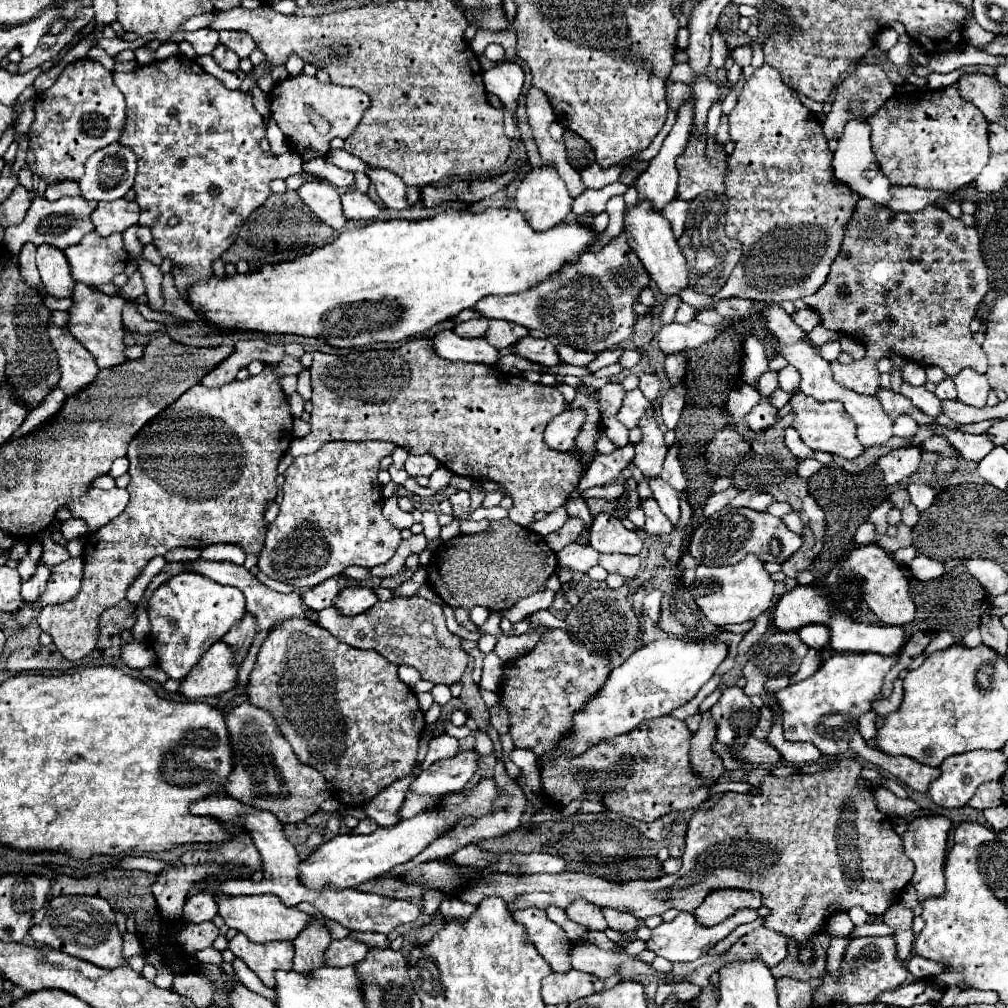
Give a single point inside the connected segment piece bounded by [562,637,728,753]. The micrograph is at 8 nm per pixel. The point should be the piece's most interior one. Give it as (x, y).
(665, 674)

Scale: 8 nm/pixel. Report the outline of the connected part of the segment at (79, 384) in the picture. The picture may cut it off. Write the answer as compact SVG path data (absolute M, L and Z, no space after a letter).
M64 311L52 313L52 327L48 327L48 335L52 339L52 345L56 347L62 371L58 387L66 397L80 393L96 379L100 371L96 367L96 361L92 359L92 353L70 335L68 313Z

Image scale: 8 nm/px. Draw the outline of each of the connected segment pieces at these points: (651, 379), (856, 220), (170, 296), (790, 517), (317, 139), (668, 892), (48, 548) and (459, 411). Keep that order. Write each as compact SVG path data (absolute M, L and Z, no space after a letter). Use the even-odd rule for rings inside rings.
M644 373L644 375L640 375L640 391L644 393L644 397L648 401L654 403L656 397L660 395L660 391L662 391L662 383L660 383L658 375L656 373Z
M860 199L852 221L848 223L844 247L836 263L832 263L828 281L816 295L804 297L804 303L820 313L824 327L842 331L866 347L864 359L844 365L844 373L834 373L834 379L844 387L874 397L880 391L880 371L876 363L894 353L910 361L914 359L922 367L938 365L948 377L954 377L964 367L986 373L986 355L970 337L970 323L980 301L990 291L986 261L986 255L980 251L978 231L966 227L944 209L930 207L916 215L904 215L890 209L878 209L870 199Z
M170 272L163 276L162 290L164 306L160 311L192 322L204 322L204 316L194 312L189 303L180 296Z
M792 511L792 513L788 513L786 517L784 517L784 523L786 523L786 527L790 529L790 531L794 531L794 533L802 533L802 529L804 529L804 523L802 523L802 519L800 519L800 515L796 513L796 511Z
M304 73L276 83L274 89L270 91L272 117L278 123L278 127L282 129L282 133L286 135L286 139L296 147L302 161L310 161L310 159L328 155L330 141L336 137L340 137L340 139L350 137L368 107L370 107L370 99L368 99L368 95L364 95L364 91L354 89L354 87L334 85L334 83L320 83L316 77L310 77ZM308 109L314 109L318 115L322 115L330 123L330 131L326 135L314 131Z
M840 759L836 765L828 767L828 769L822 769L818 773L812 773L812 775L788 775L788 777L772 777L772 775L766 775L762 785L758 787L758 793L724 793L724 797L708 811L704 809L698 809L694 813L694 817L690 819L690 825L688 825L688 835L686 835L686 849L684 849L684 855L682 855L682 865L680 865L680 871L674 873L674 875L664 875L660 879L654 879L654 881L628 881L628 883L612 883L612 881L604 881L600 877L594 877L594 875L586 875L586 873L538 873L538 875L504 875L504 873L492 873L492 875L478 875L478 877L472 877L454 897L462 899L462 901L468 901L468 903L482 903L482 899L486 897L500 897L504 899L506 903L510 903L510 911L518 911L518 909L526 909L526 907L542 907L546 909L548 905L558 905L560 909L566 909L570 903L574 903L576 899L584 899L592 905L598 905L598 907L612 907L616 911L624 911L624 913L632 913L632 915L662 915L666 909L678 909L678 911L688 911L688 913L694 913L694 909L704 901L704 897L716 889L756 889L762 893L762 899L764 899L764 907L770 909L770 915L764 917L764 927L776 931L776 933L782 933L784 937L788 939L794 939L794 943L798 945L798 957L800 957L800 963L804 965L812 965L814 963L814 943L812 943L812 937L816 933L820 933L824 929L824 925L828 923L828 919L834 915L834 913L846 913L850 911L852 907L862 907L868 915L884 915L886 909L894 903L900 901L902 897L902 891L910 883L913 873L914 864L911 860L906 857L904 853L904 847L902 847L902 839L894 833L894 827L892 823L888 821L888 815L880 813L878 807L876 807L876 801L874 801L874 793L872 789L862 789L858 785L858 779L860 779L860 771L862 771L862 763L858 763L856 759Z
M44 535L40 541L42 541L42 547L44 547L40 561L46 563L48 567L54 567L54 565L58 565L58 563L62 563L62 561L66 561L70 557L68 549L62 547L60 543L54 543L50 535Z
M432 337L406 341L398 349L354 351L350 355L312 353L312 357L312 431L302 439L292 439L288 451L292 457L314 453L324 443L338 439L392 441L412 455L434 455L456 475L498 483L502 487L502 495L508 495L514 501L508 517L522 527L530 527L534 523L534 513L550 513L564 505L584 477L584 467L576 453L560 453L544 443L546 425L566 409L566 401L556 387L530 383L522 375L510 375L480 363L446 361L434 353Z

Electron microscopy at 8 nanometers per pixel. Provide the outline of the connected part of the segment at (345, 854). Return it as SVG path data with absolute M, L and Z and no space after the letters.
M482 779L470 793L448 793L444 795L444 801L440 807L428 813L420 813L412 819L400 821L398 825L390 829L376 829L370 835L336 835L322 843L314 853L310 853L298 867L298 879L312 891L322 889L356 889L358 885L376 879L384 873L388 873L392 867L402 865L410 861L414 855L424 851L434 839L438 839L446 829L454 823L458 823L464 817L482 817L488 811L494 811L498 807L506 807L508 797L496 793L496 781L494 779Z

